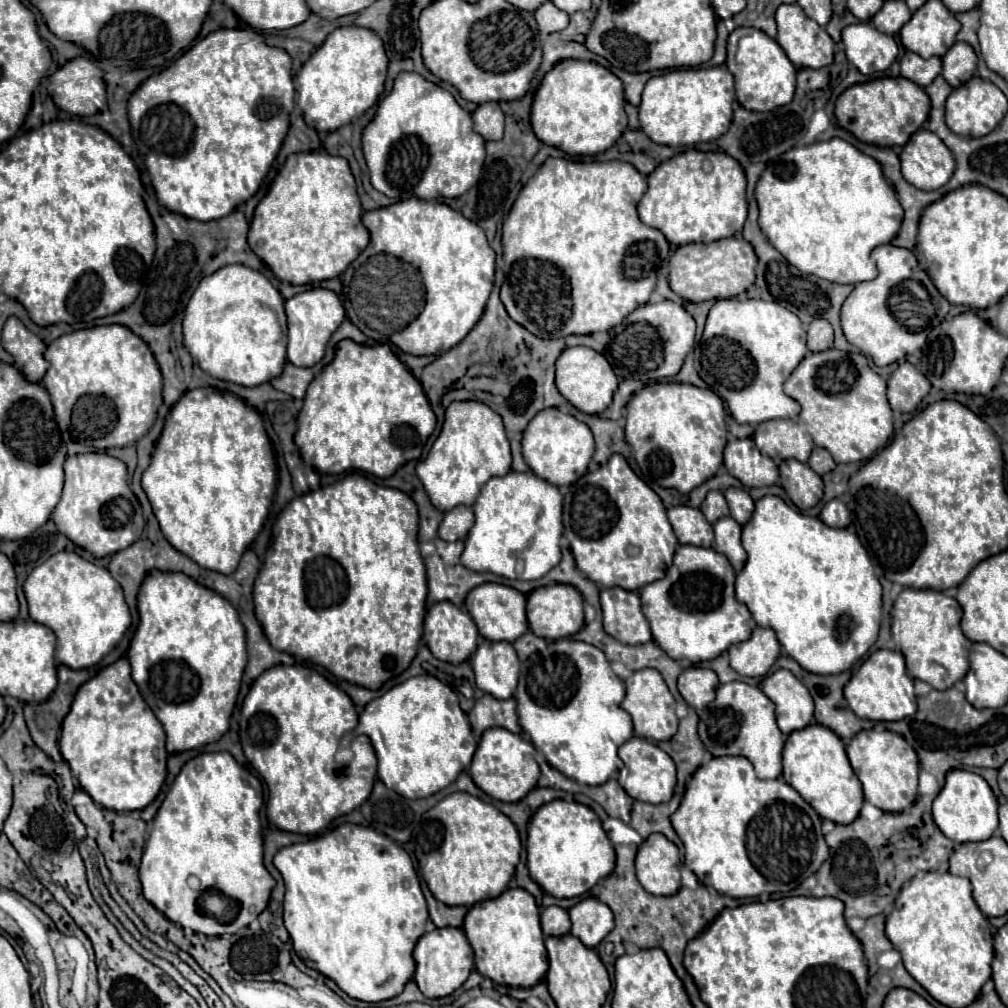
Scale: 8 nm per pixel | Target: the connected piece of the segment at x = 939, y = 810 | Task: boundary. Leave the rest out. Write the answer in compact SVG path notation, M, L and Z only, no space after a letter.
M958 769L948 771L946 785L934 799L932 815L940 831L956 843L986 841L998 829L998 801L990 785L980 775L970 773L970 771L958 771Z

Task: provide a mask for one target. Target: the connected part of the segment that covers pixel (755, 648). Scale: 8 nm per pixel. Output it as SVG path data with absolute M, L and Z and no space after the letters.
M756 627L748 641L732 645L728 659L734 671L744 677L764 677L780 655L780 643L772 629Z

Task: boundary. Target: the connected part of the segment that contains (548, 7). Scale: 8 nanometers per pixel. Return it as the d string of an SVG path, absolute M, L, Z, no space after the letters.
M546 1L544 5L540 5L536 11L534 11L534 17L536 17L536 23L538 23L538 31L540 35L550 35L550 33L556 33L556 31L562 31L568 27L570 23L570 17L568 13L560 11L552 1Z

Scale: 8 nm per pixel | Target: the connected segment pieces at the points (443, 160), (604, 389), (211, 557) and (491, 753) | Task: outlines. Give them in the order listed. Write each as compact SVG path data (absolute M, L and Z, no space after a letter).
M402 73L392 93L378 103L374 121L364 129L364 157L372 187L392 199L460 197L480 177L486 141L472 131L472 117L454 97L420 77Z
M570 347L556 361L556 385L560 395L578 411L598 415L612 403L612 395L618 387L618 377L614 375L604 355L590 347Z
M192 389L184 393L166 417L152 463L142 475L142 489L150 499L162 535L174 549L194 559L200 567L232 573L242 553L260 533L276 491L274 451L258 411L228 391Z
M492 727L486 731L478 743L478 749L474 753L472 765L470 765L470 777L474 783L490 797L506 803L516 803L522 797L526 797L538 781L540 769L534 759L534 745L520 735L514 735L510 731L502 731L502 727Z

